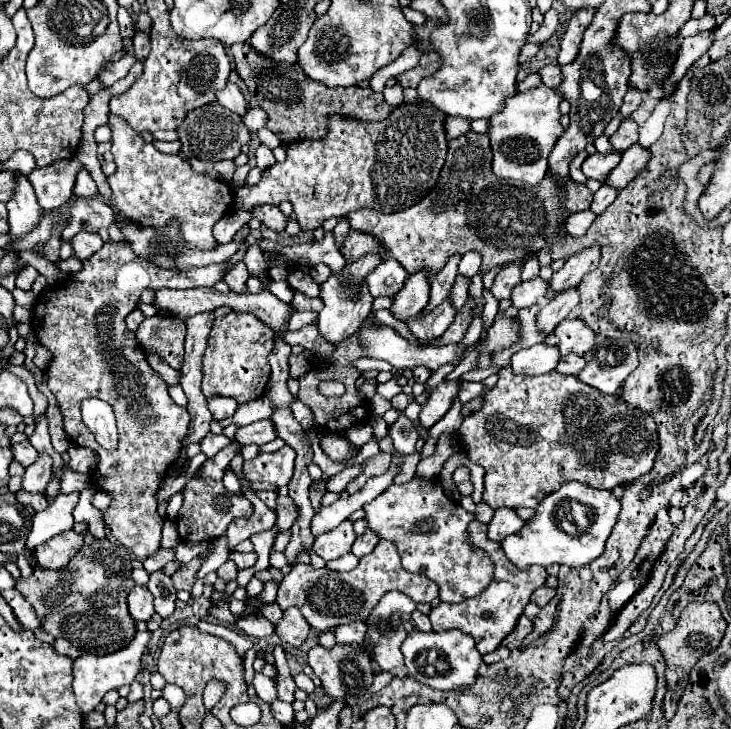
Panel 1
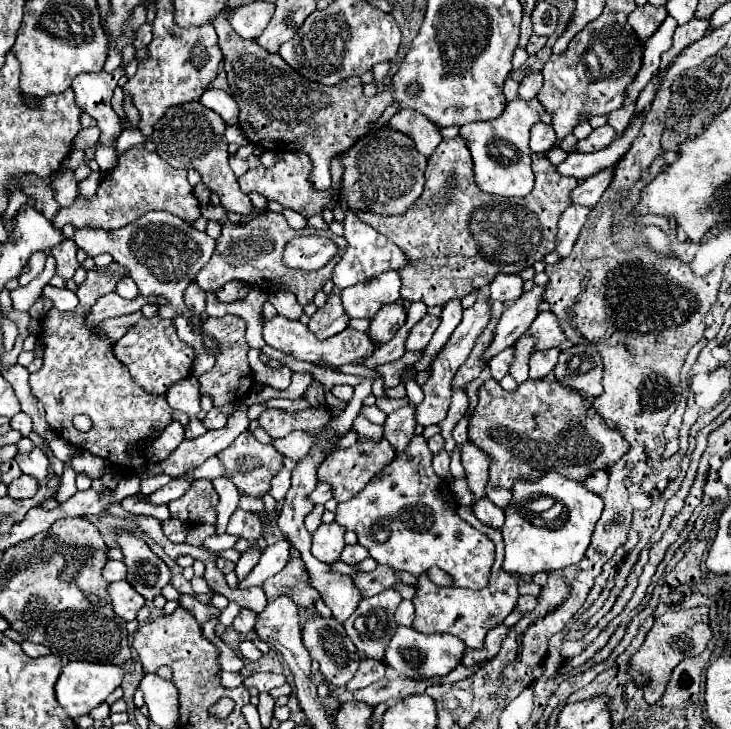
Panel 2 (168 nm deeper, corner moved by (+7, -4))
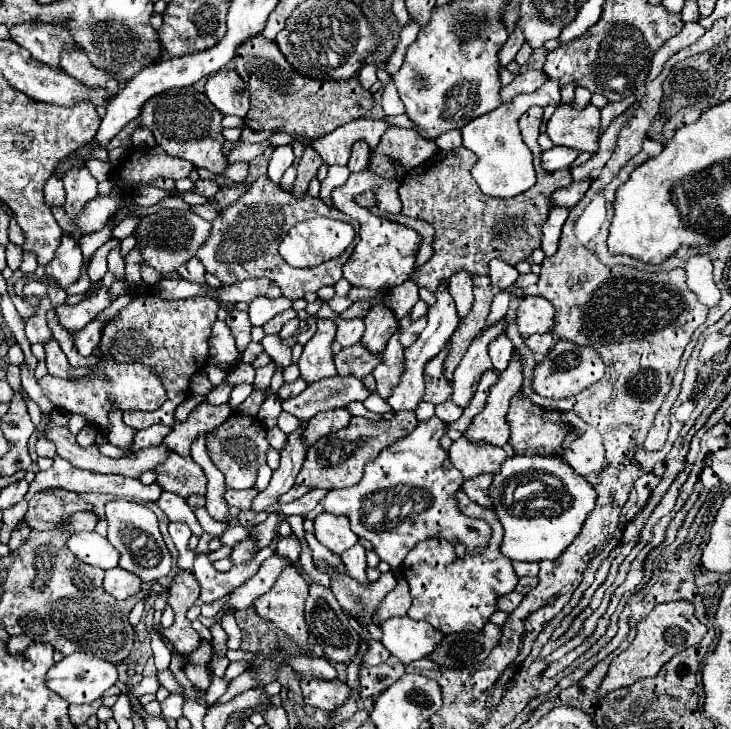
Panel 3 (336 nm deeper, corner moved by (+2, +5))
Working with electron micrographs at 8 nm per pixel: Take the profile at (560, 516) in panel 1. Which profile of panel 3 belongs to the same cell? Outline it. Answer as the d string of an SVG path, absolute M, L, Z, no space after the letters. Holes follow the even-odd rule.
M517 455L517 457L507 457L505 463L501 465L501 471L493 479L493 487L489 487L489 495L493 495L495 503L495 513L499 515L501 525L505 527L505 539L501 545L501 553L511 559L511 561L555 561L557 557L563 555L563 551L579 537L587 515L593 511L597 503L597 493L593 485L581 477L579 473L573 471L561 457L529 457L529 455ZM529 471L541 471L541 473L551 473L557 479L561 479L565 491L571 495L571 503L559 503L555 499L539 499L539 497L529 497L529 505L523 505L521 513L513 515L511 509L503 503L503 487L511 477L519 477Z

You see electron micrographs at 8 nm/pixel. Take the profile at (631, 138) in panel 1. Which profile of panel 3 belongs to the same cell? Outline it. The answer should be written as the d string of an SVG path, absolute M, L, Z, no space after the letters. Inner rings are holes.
M557 105L551 121L547 123L547 135L553 145L571 147L581 153L597 151L599 131L599 109L593 105L583 111L575 111L571 105Z

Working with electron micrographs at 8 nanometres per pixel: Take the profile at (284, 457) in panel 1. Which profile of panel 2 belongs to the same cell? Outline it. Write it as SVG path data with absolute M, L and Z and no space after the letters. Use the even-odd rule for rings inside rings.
M242 432L224 452L220 452L220 462L224 466L224 478L234 482L234 486L240 490L240 494L250 496L264 496L270 490L272 476L282 468L282 454L272 444L258 442L252 434Z

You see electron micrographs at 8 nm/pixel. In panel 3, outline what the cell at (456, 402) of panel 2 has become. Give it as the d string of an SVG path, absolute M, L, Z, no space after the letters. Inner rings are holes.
M449 401L449 403L437 405L437 407L435 407L435 415L437 415L443 423L451 423L451 421L455 421L455 419L459 419L459 417L463 415L463 407L459 407L459 405L455 405L453 401Z

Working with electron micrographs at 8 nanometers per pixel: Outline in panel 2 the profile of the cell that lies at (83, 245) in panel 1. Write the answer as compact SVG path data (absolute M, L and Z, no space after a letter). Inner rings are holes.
M64 240L64 244L58 244L52 248L52 256L56 258L56 274L64 280L70 280L78 268L76 250L78 248L74 240Z

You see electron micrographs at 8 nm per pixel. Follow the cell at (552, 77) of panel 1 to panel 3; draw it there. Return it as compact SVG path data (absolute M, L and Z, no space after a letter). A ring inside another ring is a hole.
M535 69L523 71L523 73L519 73L509 85L505 85L505 87L501 89L501 101L503 101L503 103L509 103L515 95L533 93L533 91L537 91L545 81L547 81L545 71L535 71Z

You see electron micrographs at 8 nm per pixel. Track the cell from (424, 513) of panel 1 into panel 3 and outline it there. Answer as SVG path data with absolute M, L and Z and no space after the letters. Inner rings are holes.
M437 417L417 423L411 435L385 447L385 451L365 467L365 475L357 487L333 489L321 501L325 511L349 517L357 537L367 539L379 559L387 561L393 569L427 537L441 537L451 545L461 543L471 553L483 551L489 545L491 527L483 519L465 517L457 507L455 493L461 489L463 479L439 445L443 435L445 423Z

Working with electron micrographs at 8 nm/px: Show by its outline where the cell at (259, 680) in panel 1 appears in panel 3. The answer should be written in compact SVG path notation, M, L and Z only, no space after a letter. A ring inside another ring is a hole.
M213 677L213 683L211 683L209 691L205 693L205 703L207 703L207 705L215 705L217 699L227 691L227 687L229 687L229 683L227 683L225 679L221 679L221 677Z

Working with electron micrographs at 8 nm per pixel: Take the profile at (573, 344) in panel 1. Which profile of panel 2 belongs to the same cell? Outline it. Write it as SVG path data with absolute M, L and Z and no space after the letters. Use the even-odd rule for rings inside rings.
M540 312L532 326L528 328L528 334L536 338L536 350L558 348L560 342L566 340L560 322L552 312Z

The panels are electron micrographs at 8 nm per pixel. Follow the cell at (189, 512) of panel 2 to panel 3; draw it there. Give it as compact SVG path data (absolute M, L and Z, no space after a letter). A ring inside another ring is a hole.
M173 453L155 471L159 473L157 483L163 487L163 491L175 493L183 499L187 499L189 495L205 495L207 491L207 477L191 457Z

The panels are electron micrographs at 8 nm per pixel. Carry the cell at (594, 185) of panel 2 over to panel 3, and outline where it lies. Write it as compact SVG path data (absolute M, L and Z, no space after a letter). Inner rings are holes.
M583 179L583 181L575 181L565 189L557 189L553 195L553 205L563 205L563 207L575 207L575 203L581 201L581 197L585 195L585 191L589 189L591 179Z

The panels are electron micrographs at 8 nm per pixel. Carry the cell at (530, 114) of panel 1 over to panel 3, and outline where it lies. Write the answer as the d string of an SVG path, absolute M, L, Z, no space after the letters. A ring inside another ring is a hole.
M547 81L535 93L517 95L511 103L503 103L501 107L497 107L497 111L491 111L489 115L481 115L461 129L463 131L463 145L477 155L477 163L473 165L471 175L485 195L509 199L509 197L521 195L523 191L527 191L535 185L533 155L521 139L519 119L533 105L539 105L539 107L555 105L557 107L559 101L561 101L561 93L559 93L557 83Z

